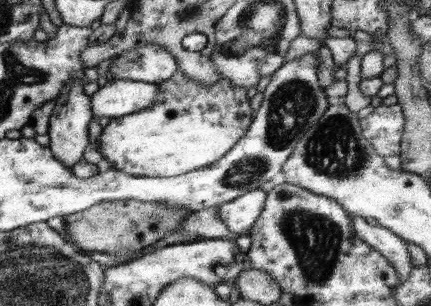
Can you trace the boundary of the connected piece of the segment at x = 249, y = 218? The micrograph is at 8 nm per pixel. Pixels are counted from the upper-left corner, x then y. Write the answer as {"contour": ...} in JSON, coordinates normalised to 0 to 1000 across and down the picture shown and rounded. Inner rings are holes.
{"contour":[[[608,618],[582,621],[506,670],[506,709],[522,732],[529,758],[564,768],[603,709],[615,650],[617,627]]]}

